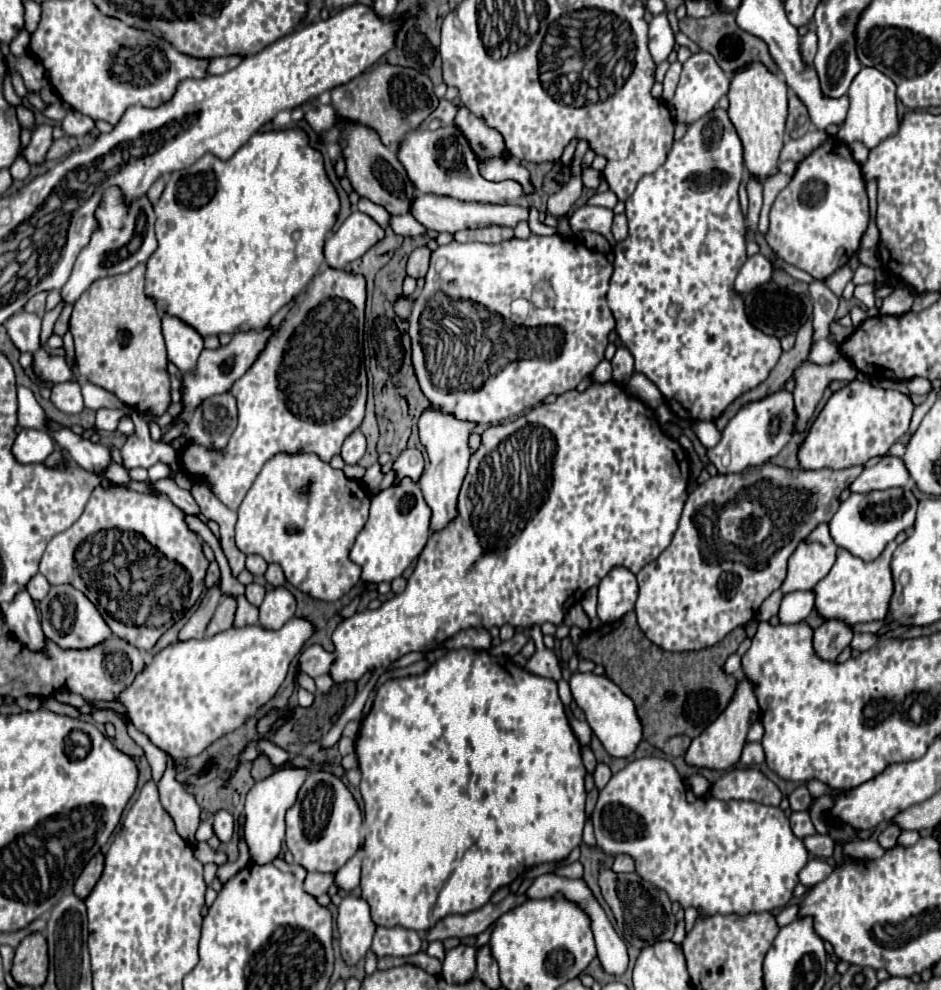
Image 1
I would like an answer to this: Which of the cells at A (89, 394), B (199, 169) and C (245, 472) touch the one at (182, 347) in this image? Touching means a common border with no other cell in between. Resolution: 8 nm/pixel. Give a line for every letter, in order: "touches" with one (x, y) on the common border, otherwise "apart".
A: apart
B: touches (185, 323)
C: apart

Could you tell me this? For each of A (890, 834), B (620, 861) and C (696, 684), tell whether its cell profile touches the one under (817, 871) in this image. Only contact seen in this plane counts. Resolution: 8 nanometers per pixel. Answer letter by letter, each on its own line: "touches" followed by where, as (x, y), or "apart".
A: apart
B: apart
C: apart

